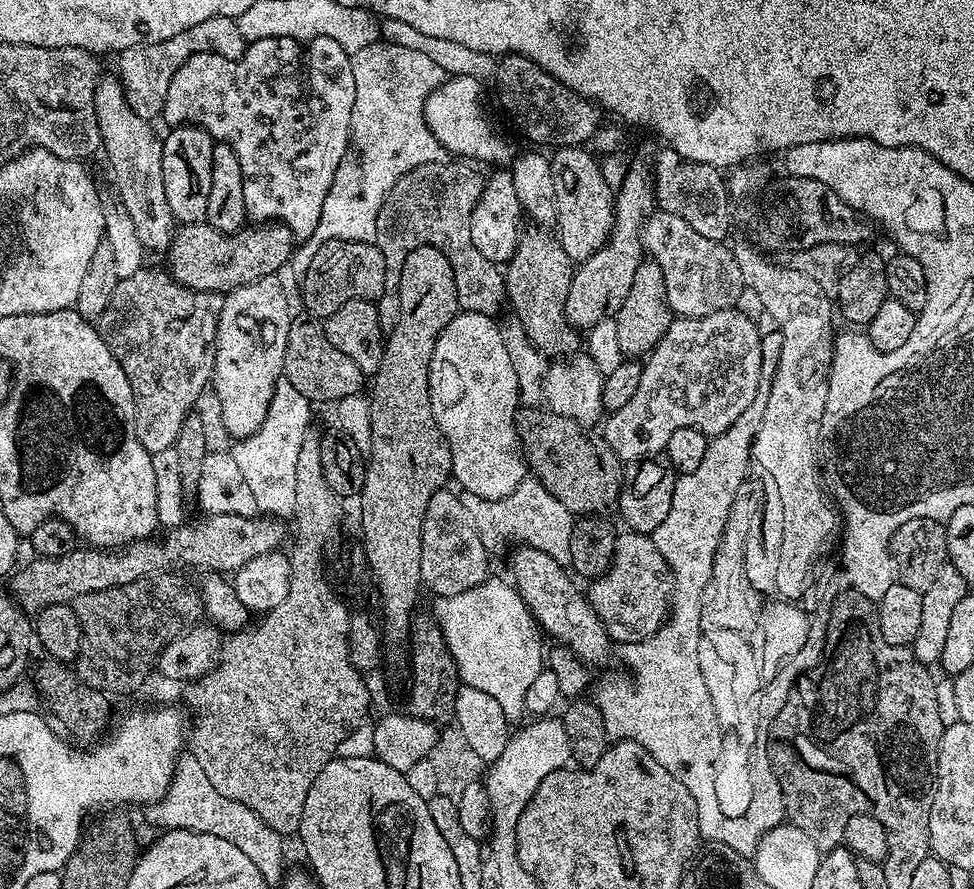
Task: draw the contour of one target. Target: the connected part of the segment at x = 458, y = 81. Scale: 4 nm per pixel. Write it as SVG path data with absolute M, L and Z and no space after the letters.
M448 76L444 83L430 93L424 104L428 129L440 143L441 149L449 148L460 155L457 157L467 158L469 161L489 160L492 164L499 160L507 161L507 146L488 129L488 124L484 121L484 108L480 105L480 84L481 81L475 76Z

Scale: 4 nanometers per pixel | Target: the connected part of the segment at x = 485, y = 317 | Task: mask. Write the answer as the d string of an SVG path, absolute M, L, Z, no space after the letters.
M457 311L456 317L441 330L440 337L437 338L436 345L432 351L430 366L428 367L428 393L430 394L434 418L441 426L447 426L444 428L444 437L450 446L452 476L454 480L457 480L470 495L477 496L480 500L488 500L487 502L499 502L504 497L510 495L526 479L526 461L522 451L522 436L518 428L516 432L516 407L521 407L522 401L520 399L518 379L516 374L514 374L513 364L510 363L509 355L506 354L506 349L502 342L500 325L489 313Z

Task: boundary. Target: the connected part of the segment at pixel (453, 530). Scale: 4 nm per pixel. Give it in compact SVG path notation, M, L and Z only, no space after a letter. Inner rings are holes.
M445 486L433 494L422 526L420 579L423 587L436 592L437 597L462 594L489 579L488 552L484 549L484 540L471 514L450 489Z

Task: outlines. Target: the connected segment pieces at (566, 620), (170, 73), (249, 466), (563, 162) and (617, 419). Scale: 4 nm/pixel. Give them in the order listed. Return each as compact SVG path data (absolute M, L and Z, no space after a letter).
M520 546L517 549L512 556L511 583L532 611L537 625L547 635L549 632L554 639L561 640L568 647L565 649L581 661L602 659L610 645L609 629L589 604L587 595L581 589L580 592L576 589L577 581L570 575L569 569L561 561L537 548Z
M230 16L206 18L206 22L198 22L198 26L190 26L190 30L182 30L182 34L174 34L174 38L166 38L157 44L139 44L136 48L127 48L119 53L120 72L118 79L124 86L124 97L136 115L152 122L163 113L166 102L166 90L170 90L170 78L178 74L178 66L199 52L213 52L227 60L239 60L244 54L246 39L240 33L235 19Z
M280 379L272 395L266 418L252 436L237 439L231 445L234 460L242 470L257 509L272 518L296 515L296 467L300 443L313 423L313 405L290 382Z
M587 147L556 148L553 153L550 159L556 203L554 232L562 250L566 250L572 261L579 262L596 253L612 232L614 188L613 185L608 185L608 180L604 177L599 162L596 161L599 159Z
M733 306L723 308L722 310L714 310L714 314L706 314L705 316L673 319L664 337L656 343L656 347L648 353L646 359L643 361L638 388L634 390L634 396L630 398L630 402L626 402L626 406L622 406L622 410L611 413L603 421L602 435L604 441L612 447L616 456L623 458L625 461L655 457L667 449L670 434L674 430L682 430L683 428L697 428L698 430L702 430L709 438L721 436L726 430L730 430L730 426L734 426L734 422L738 422L740 416L745 415L749 411L747 408L755 402L756 394L759 390L760 393L762 390L762 384L760 388L760 375L764 372L764 344L760 341L760 332L756 329L755 322L746 313L739 312L738 309L739 307Z

